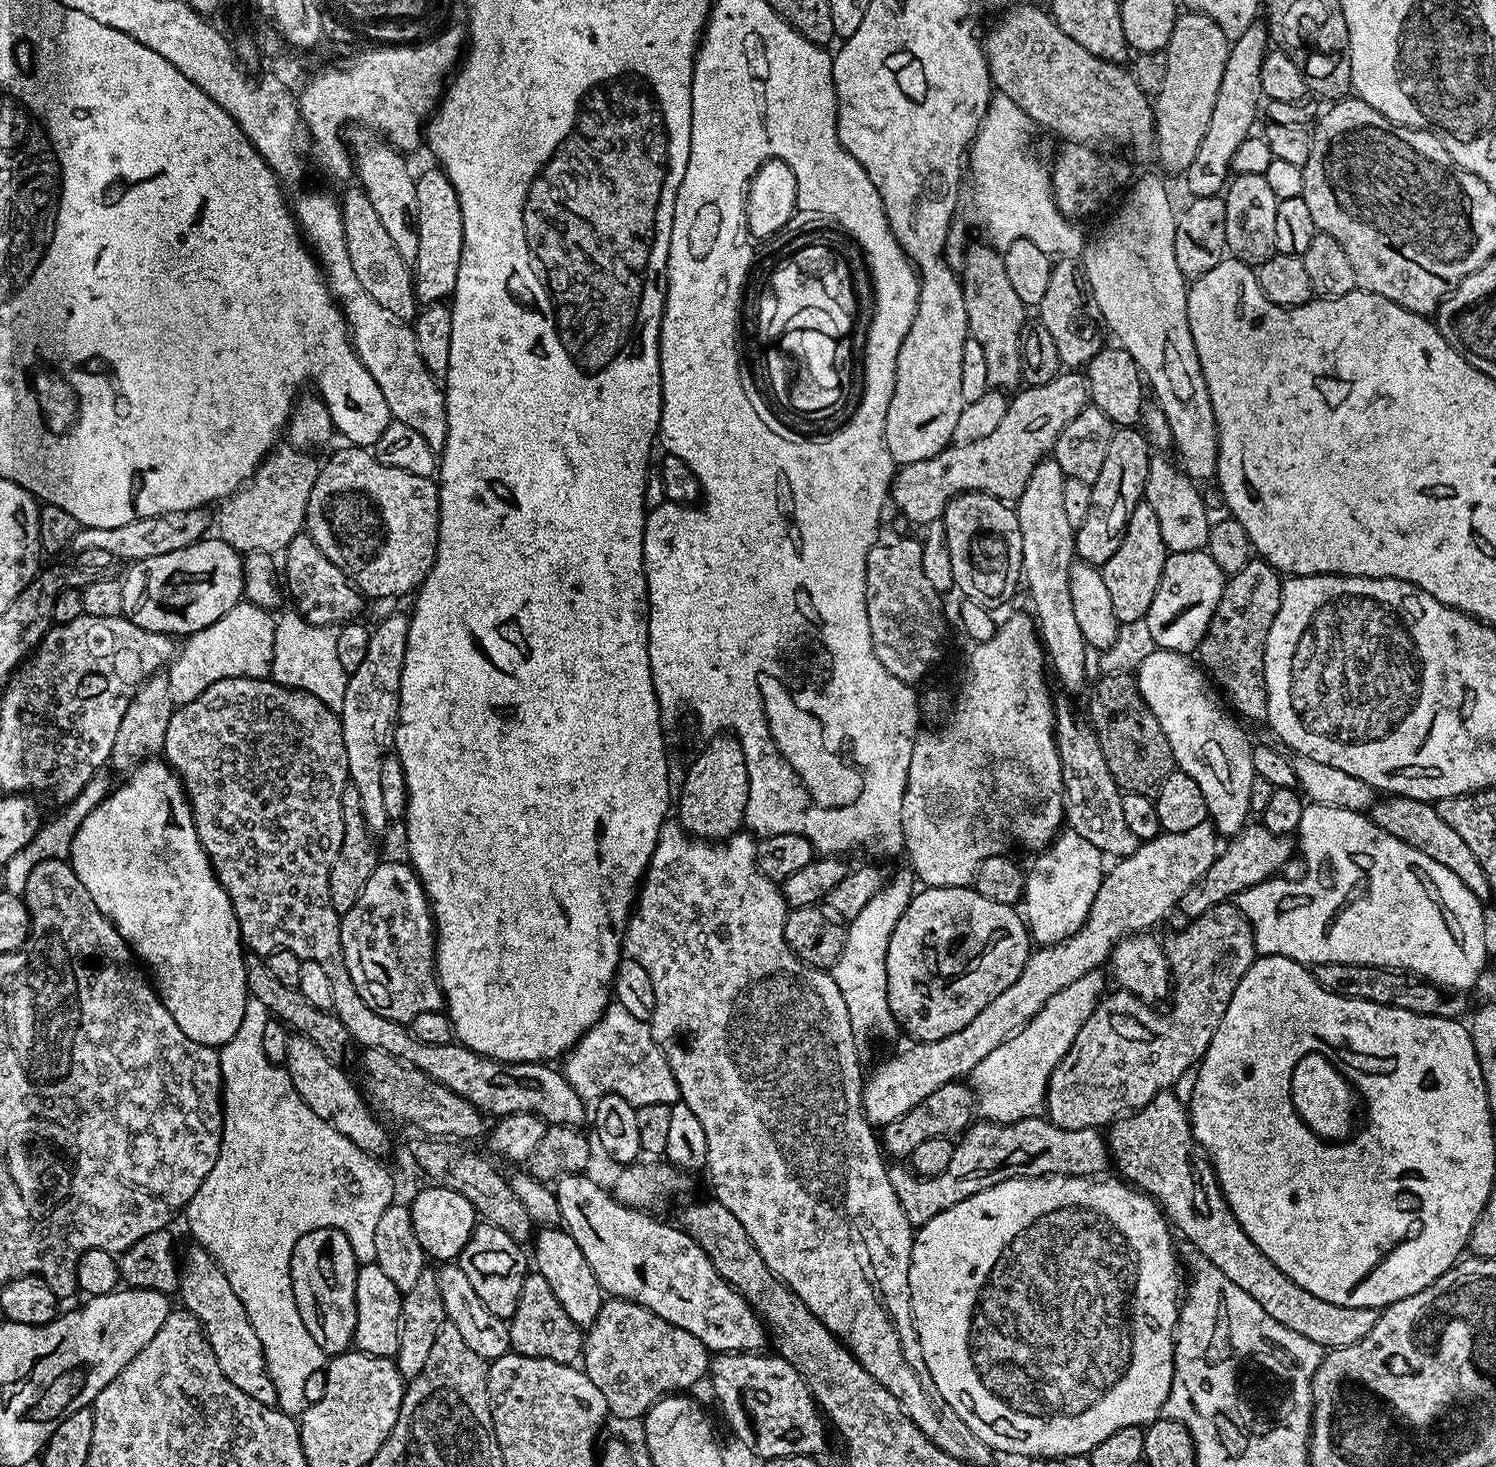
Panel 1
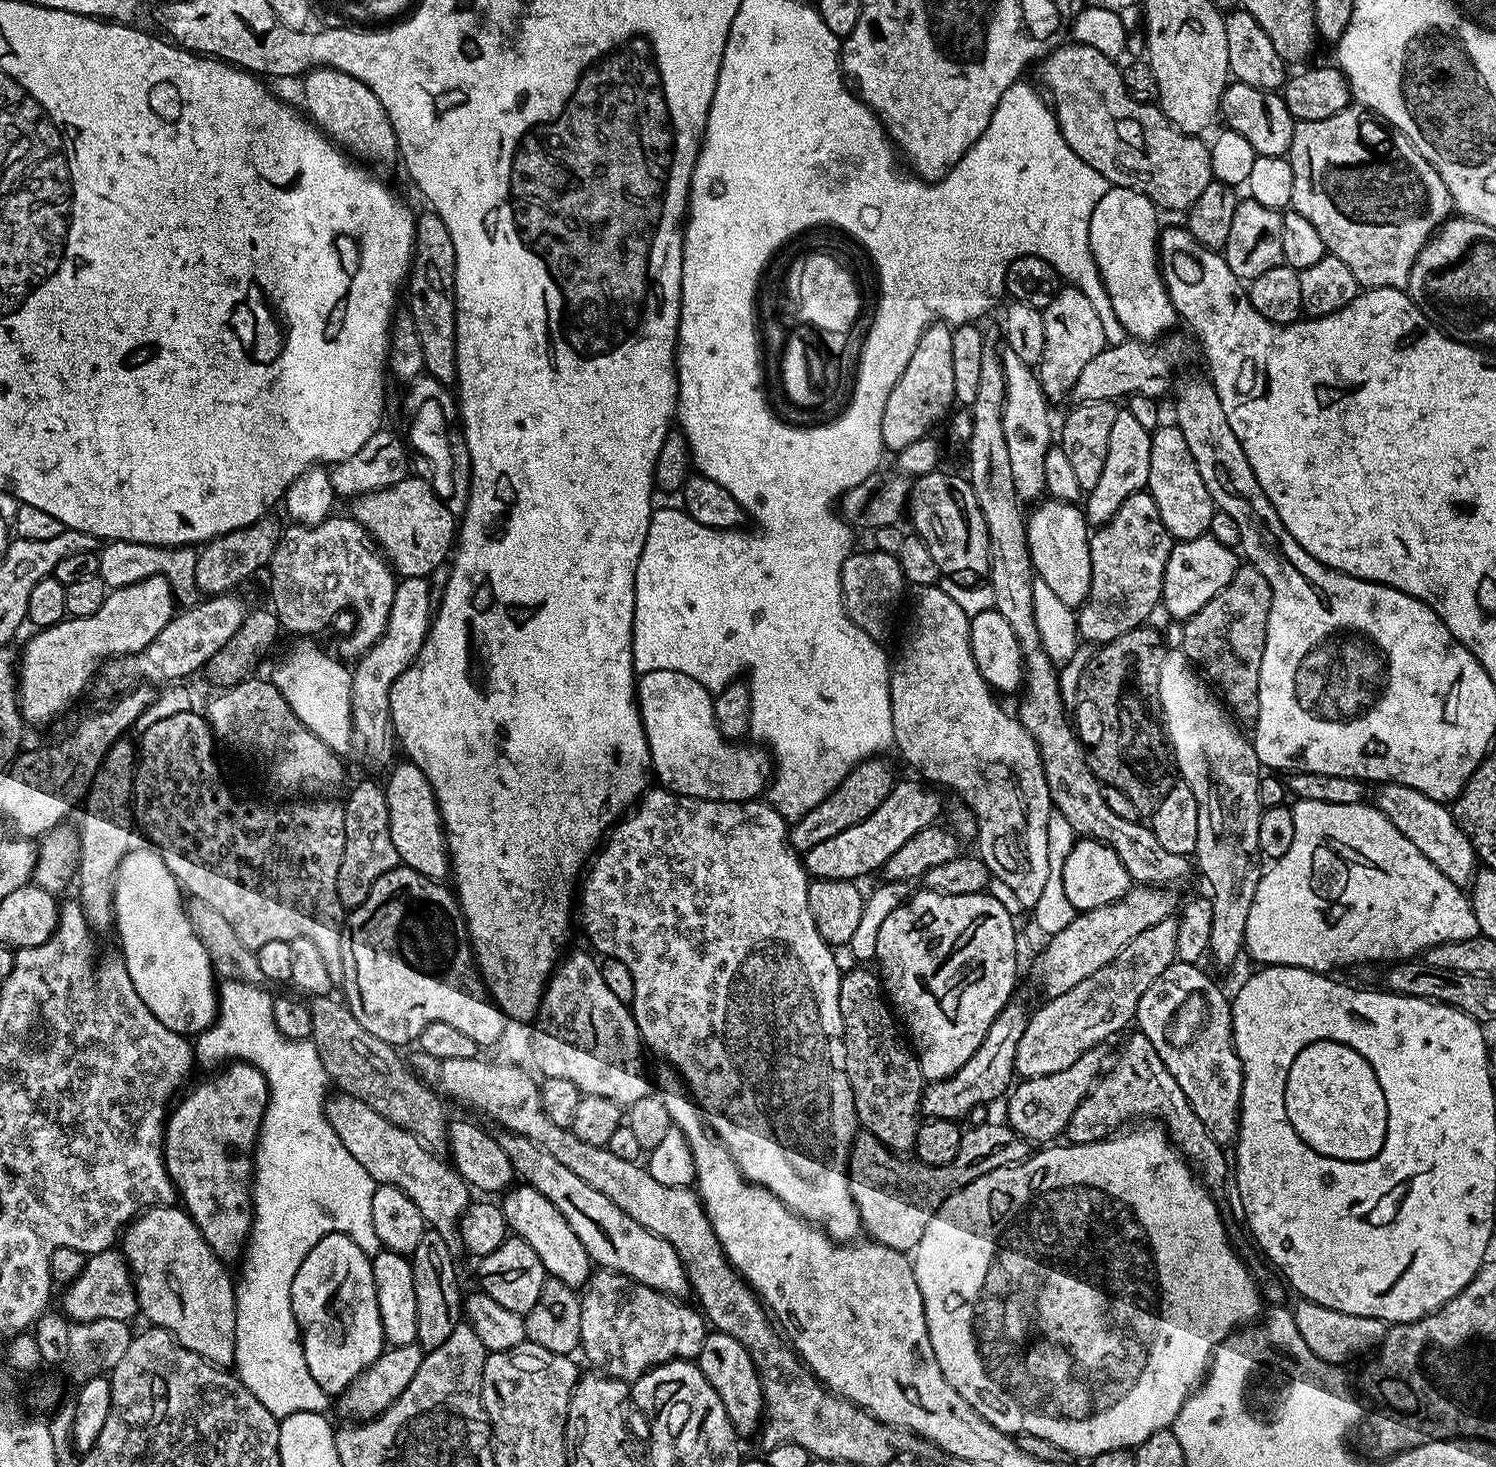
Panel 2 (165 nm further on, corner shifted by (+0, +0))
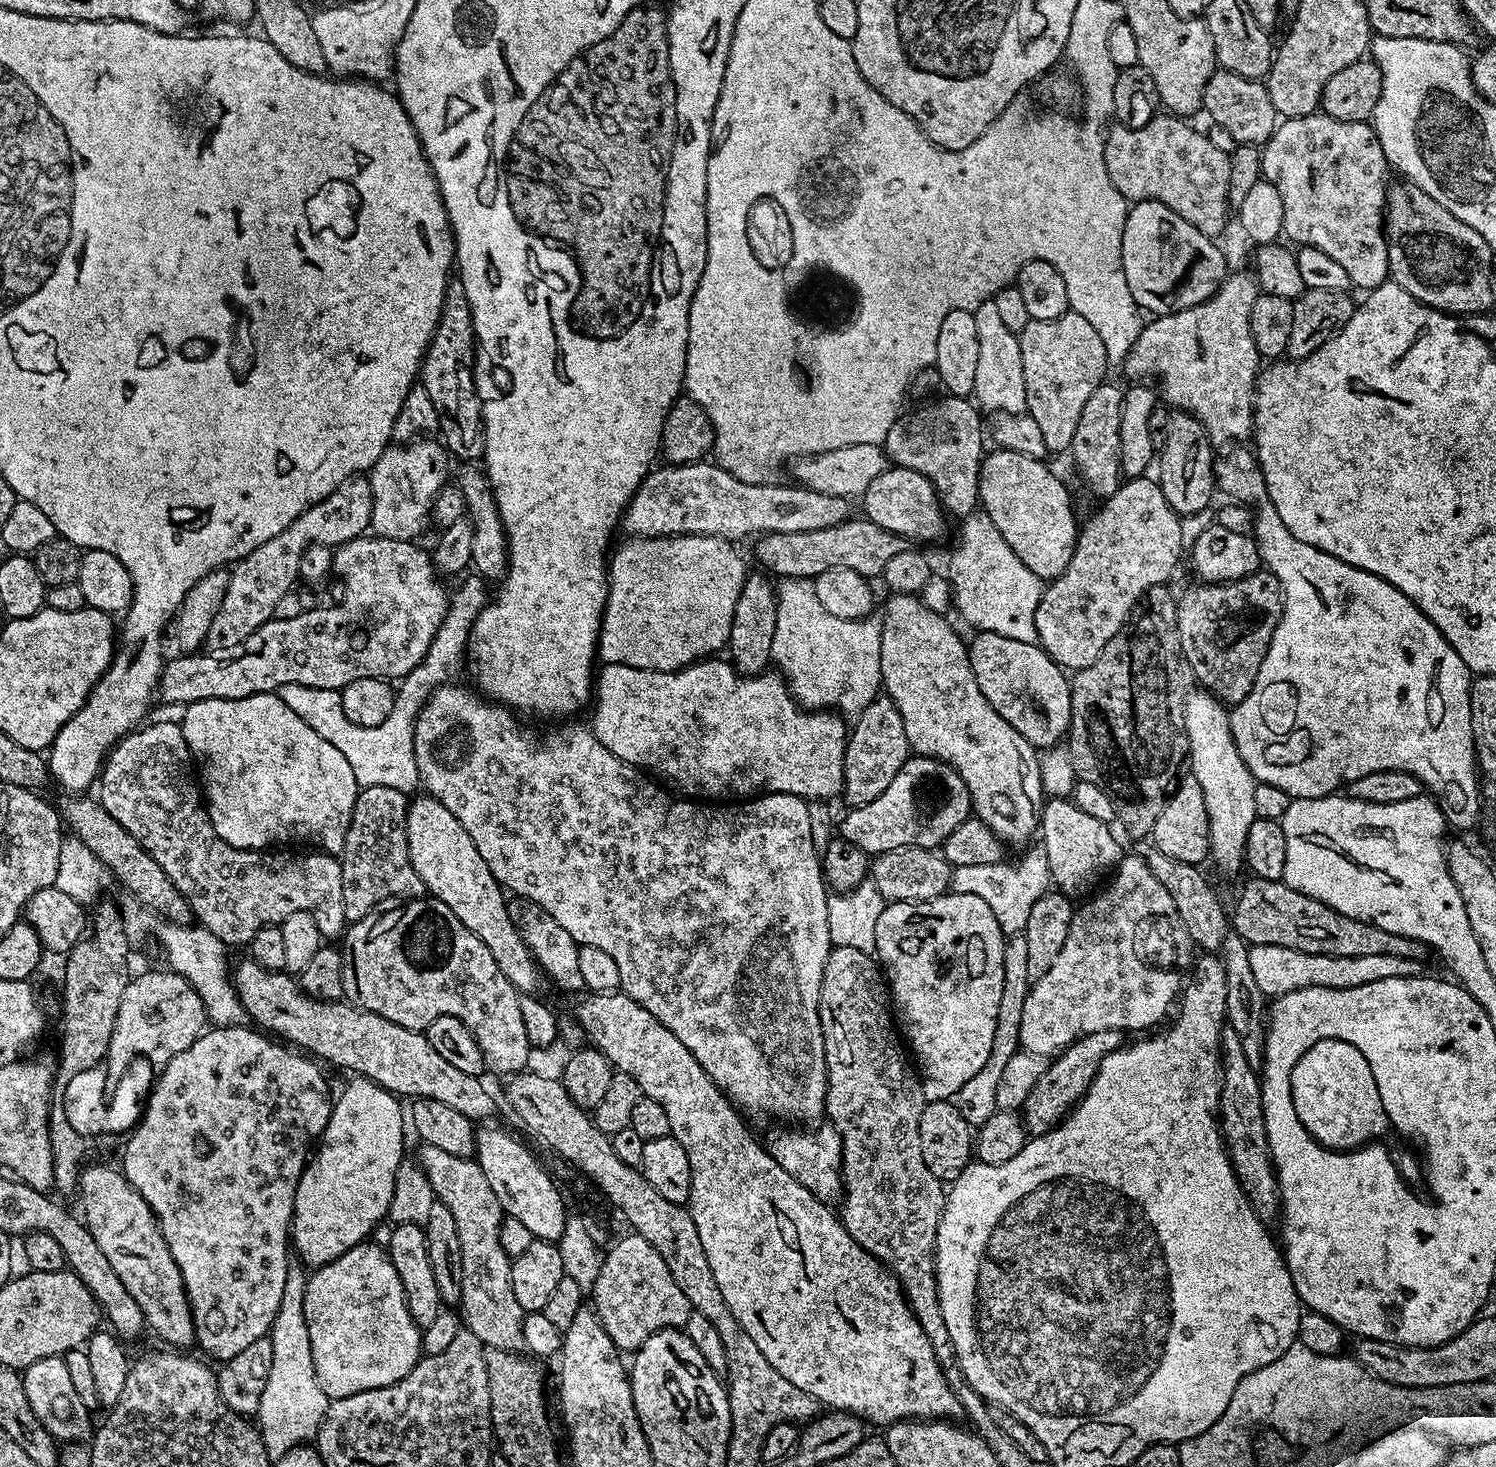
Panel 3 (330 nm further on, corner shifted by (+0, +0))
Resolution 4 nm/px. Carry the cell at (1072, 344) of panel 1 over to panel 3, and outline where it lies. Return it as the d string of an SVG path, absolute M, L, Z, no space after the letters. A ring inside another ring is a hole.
M1074 311L1063 312L1058 318L1029 320L1019 334L1022 346L1022 375L1026 378L1026 412L1042 430L1049 453L1067 453L1072 447L1078 417L1094 390L1105 383L1110 367L1106 346L1098 338L1094 326Z

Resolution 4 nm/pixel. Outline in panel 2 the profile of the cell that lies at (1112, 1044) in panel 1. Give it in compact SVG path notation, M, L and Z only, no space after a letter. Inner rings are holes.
M1091 1048L1089 1052L1078 1058L1078 1062L1066 1066L1066 1070L1058 1070L1058 1074L1046 1074L1033 1080L1021 1079L1007 1097L1007 1100L1009 1099L1008 1117L1006 1117L1008 1127L1013 1128L1019 1136L1029 1142L1055 1141L1052 1139L1055 1136L1059 1137L1070 1122L1070 1114L1078 1110L1078 1102L1082 1102L1082 1098L1088 1096L1089 1090L1100 1079L1102 1065L1105 1063L1102 1053L1100 1048Z

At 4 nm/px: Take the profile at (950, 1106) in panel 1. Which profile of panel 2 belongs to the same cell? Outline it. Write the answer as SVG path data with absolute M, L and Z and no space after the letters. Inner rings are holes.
M1019 998L1009 1000L994 1018L990 1030L982 1038L982 1046L974 1050L972 1057L954 1075L945 1080L933 1080L925 1087L924 1097L920 1099L920 1112L930 1120L960 1122L963 1116L964 1119L971 1117L975 1108L984 1108L991 1100L998 1099L1000 1095L1003 1097L1014 1084L1016 1051L1022 1034L1026 1034L1029 1015L1030 1008Z

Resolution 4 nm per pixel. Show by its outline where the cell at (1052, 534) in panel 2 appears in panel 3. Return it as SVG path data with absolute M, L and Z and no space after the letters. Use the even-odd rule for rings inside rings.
M996 448L989 451L980 466L980 504L990 522L998 526L998 534L1006 538L1006 546L1010 546L1010 550L1014 550L1014 554L1018 554L1040 580L1051 582L1070 566L1070 558L1076 549L1078 520L1076 524L1076 512L1072 509L1072 496L1067 486L1046 465L1044 460L1026 458L1026 454L1014 450Z

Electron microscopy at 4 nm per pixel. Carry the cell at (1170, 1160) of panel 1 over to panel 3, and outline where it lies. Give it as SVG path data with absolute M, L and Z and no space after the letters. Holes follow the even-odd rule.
M1111 1028L1110 1030L1094 1030L1068 1045L1063 1052L1059 1053L1049 1063L1048 1069L1034 1082L1034 1090L1024 1100L1022 1119L1027 1131L1032 1136L1041 1136L1057 1127L1060 1121L1068 1115L1070 1109L1079 1104L1080 1099L1088 1093L1088 1088L1096 1076L1096 1072L1102 1066L1102 1062L1110 1052L1121 1047L1121 1029Z

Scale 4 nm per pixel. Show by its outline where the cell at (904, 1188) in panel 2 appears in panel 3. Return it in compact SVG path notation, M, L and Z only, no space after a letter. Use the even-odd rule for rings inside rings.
M830 1122L821 1123L813 1132L791 1132L788 1128L772 1128L765 1136L762 1143L768 1152L802 1186L814 1194L824 1204L836 1206L844 1198L844 1155L842 1154L842 1138L838 1130Z

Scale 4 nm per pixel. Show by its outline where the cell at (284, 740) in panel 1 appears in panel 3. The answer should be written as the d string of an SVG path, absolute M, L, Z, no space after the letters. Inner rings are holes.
M172 720L147 724L122 737L108 753L98 777L98 799L110 818L130 833L166 872L166 878L170 878L191 906L199 927L210 930L210 934L218 937L225 946L247 946L258 930L271 924L278 926L290 918L290 914L305 912L314 918L314 926L318 926L321 937L343 937L349 921L346 906L342 906L342 866L339 859L319 850L253 850L235 848L220 840L208 817L201 785L194 775L192 752L188 749L183 727Z

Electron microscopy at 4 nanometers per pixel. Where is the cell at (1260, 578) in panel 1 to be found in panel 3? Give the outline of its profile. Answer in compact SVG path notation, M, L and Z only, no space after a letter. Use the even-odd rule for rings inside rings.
M1257 570L1240 580L1227 580L1225 584L1196 582L1193 588L1185 590L1184 597L1179 597L1176 609L1184 663L1190 669L1191 675L1196 675L1204 683L1201 685L1225 705L1241 704L1258 678L1262 658L1266 658L1270 638L1282 618L1284 595L1278 578L1274 578L1270 571Z

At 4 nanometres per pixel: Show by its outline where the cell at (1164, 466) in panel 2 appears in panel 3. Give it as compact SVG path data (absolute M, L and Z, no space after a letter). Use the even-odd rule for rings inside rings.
M1173 411L1168 417L1168 429L1164 431L1164 443L1158 448L1158 483L1166 502L1181 518L1196 516L1208 508L1212 492L1217 491L1216 475L1212 472L1214 442L1206 434L1202 422L1188 412Z

